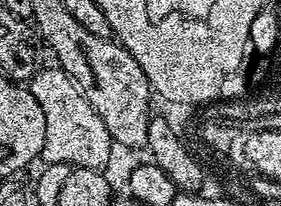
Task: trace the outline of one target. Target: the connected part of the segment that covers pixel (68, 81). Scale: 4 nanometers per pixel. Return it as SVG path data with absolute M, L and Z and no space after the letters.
M58 65L51 66L41 66L26 83L28 92L36 98L38 105L42 105L42 117L46 117L46 141L40 150L40 159L45 164L66 163L71 168L85 167L95 171L107 168L106 165L111 161L112 150L114 150L111 133L106 129L106 125L102 125L102 117L94 113L94 105L86 101L86 97L80 91L80 86Z

